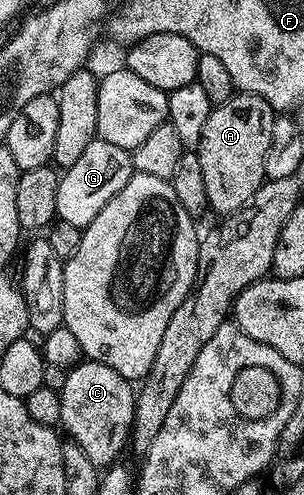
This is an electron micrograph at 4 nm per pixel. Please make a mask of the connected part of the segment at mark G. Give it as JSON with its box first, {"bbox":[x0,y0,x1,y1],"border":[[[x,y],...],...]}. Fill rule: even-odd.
{"bbox":[57,139,133,226],"border":[[[95,139],[87,143],[83,155],[69,169],[60,174],[61,191],[57,195],[58,218],[72,225],[87,226],[93,222],[95,215],[107,207],[107,203],[133,177],[133,154],[123,147],[115,147],[115,143]]]}

